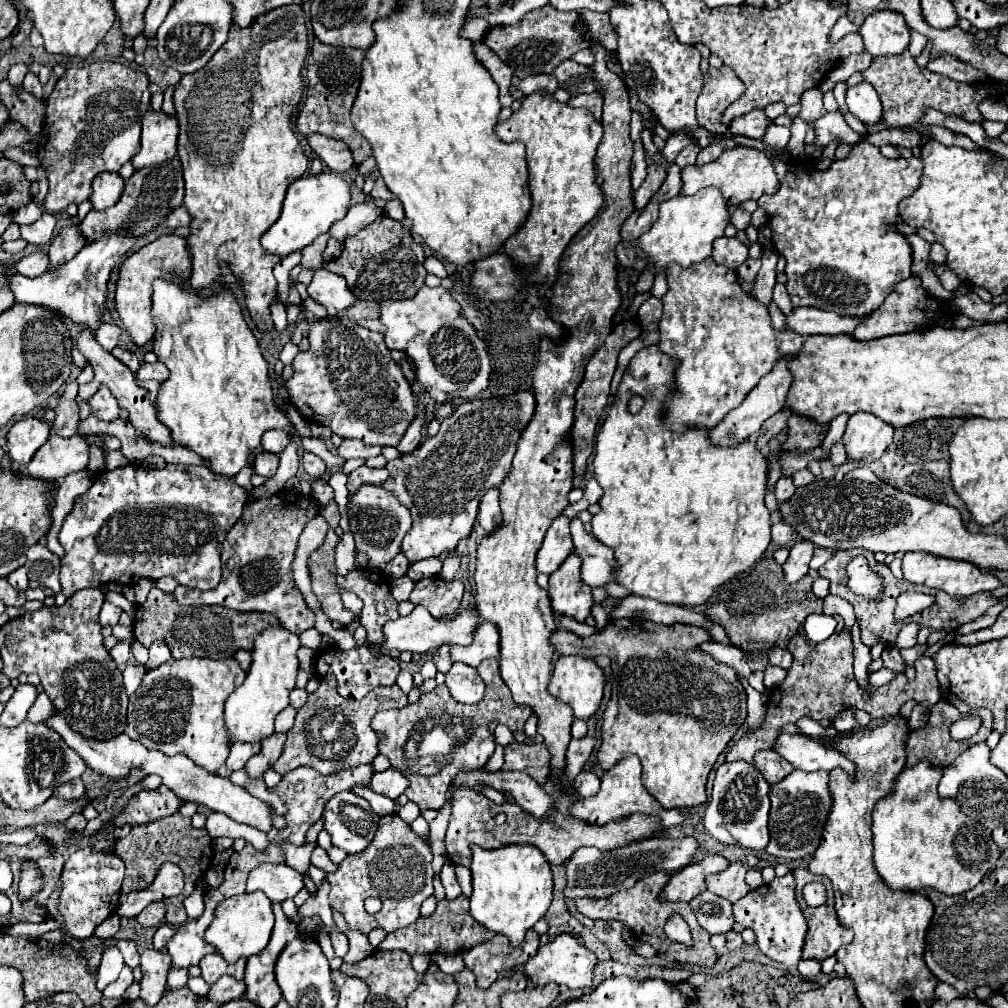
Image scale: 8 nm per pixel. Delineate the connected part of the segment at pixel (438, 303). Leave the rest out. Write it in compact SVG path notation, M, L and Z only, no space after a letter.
M423 285L419 293L415 293L411 299L385 299L379 303L381 307L381 317L379 321L385 325L385 345L389 349L399 349L403 351L413 363L415 363L415 373L417 373L417 383L429 393L431 399L437 403L445 403L449 399L475 399L483 389L489 385L489 373L491 373L491 363L487 355L485 343L477 337L473 325L461 315L459 303L439 285L439 287L427 287Z

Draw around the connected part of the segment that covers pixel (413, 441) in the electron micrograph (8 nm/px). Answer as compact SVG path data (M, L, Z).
M417 401L417 417L405 431L401 443L397 445L399 453L411 453L413 449L419 447L419 443L423 441L423 431L421 431L423 425L425 425L425 405L423 405L423 401Z

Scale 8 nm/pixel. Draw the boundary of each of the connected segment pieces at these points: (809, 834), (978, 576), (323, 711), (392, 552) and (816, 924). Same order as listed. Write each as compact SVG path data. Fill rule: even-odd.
M793 771L783 781L771 785L769 791L771 813L769 813L769 833L771 841L767 853L779 859L801 859L813 855L819 847L823 825L831 813L831 791L827 771Z
M909 552L903 557L903 577L915 585L927 585L937 591L945 591L953 597L971 597L981 591L993 591L999 587L999 579L967 561L955 561L945 557L931 557L927 553Z
M331 673L321 677L321 685L309 695L307 703L297 711L295 725L287 731L287 741L281 757L273 763L277 773L287 773L299 765L309 765L323 775L349 769L361 763L371 763L377 751L377 733L371 729L371 719L379 709L405 707L407 695L397 687L377 687L361 701L347 701L337 693L337 681Z
M361 485L347 499L347 515L349 515L349 531L355 537L357 551L369 559L367 569L383 571L385 565L399 553L401 541L403 541L405 533L411 529L409 509L405 505L401 505L381 485Z
M803 867L793 869L793 877L797 883L797 901L801 905L801 911L807 917L809 931L805 937L805 947L803 947L803 959L817 959L823 961L831 957L839 947L849 945L853 941L853 933L843 929L837 921L837 913L833 909L833 891L831 883L825 881L821 875L813 875ZM811 881L821 881L827 889L827 903L819 907L809 907L801 895L801 887Z

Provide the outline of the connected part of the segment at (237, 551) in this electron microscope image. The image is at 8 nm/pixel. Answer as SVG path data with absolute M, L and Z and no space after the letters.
M279 491L279 493L271 495L269 499L249 501L245 505L243 517L231 527L231 531L227 533L227 537L223 541L223 551L221 551L223 577L221 577L219 585L211 591L199 591L199 589L179 585L173 593L177 603L179 605L223 605L223 607L229 607L235 611L265 611L265 613L273 613L275 617L279 617L281 625L285 629L289 629L291 633L299 635L301 631L311 629L315 625L315 613L307 607L303 595L299 593L299 589L293 583L291 563L295 559L297 541L299 541L299 535L301 535L305 523L309 519L313 519L317 513L319 513L319 503L313 497L303 497L301 493L295 493L295 491Z

